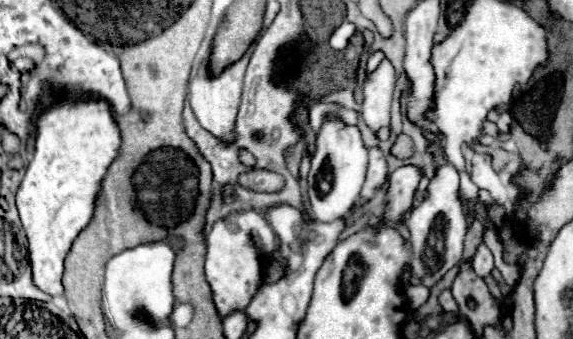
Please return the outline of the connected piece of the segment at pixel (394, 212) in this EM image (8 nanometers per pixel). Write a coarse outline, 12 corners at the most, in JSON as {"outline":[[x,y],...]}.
{"outline":[[399,167],[391,173],[383,221],[399,223],[411,209],[421,169]]}

